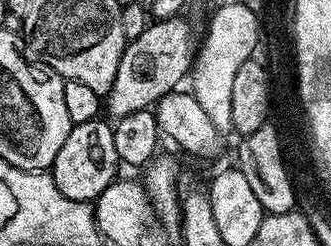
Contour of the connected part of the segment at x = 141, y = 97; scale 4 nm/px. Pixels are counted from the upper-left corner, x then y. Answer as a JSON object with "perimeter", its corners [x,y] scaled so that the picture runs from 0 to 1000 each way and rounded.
{"perimeter":[[[559,69],[474,77],[435,122],[432,142],[384,175],[384,195],[369,220],[363,276],[350,276],[350,325],[338,341],[329,382],[314,398],[317,459],[332,459],[335,484],[353,488],[399,455],[462,435],[495,386],[514,382],[550,341],[550,325],[577,297],[592,236],[592,171],[577,106],[556,81]]]}

